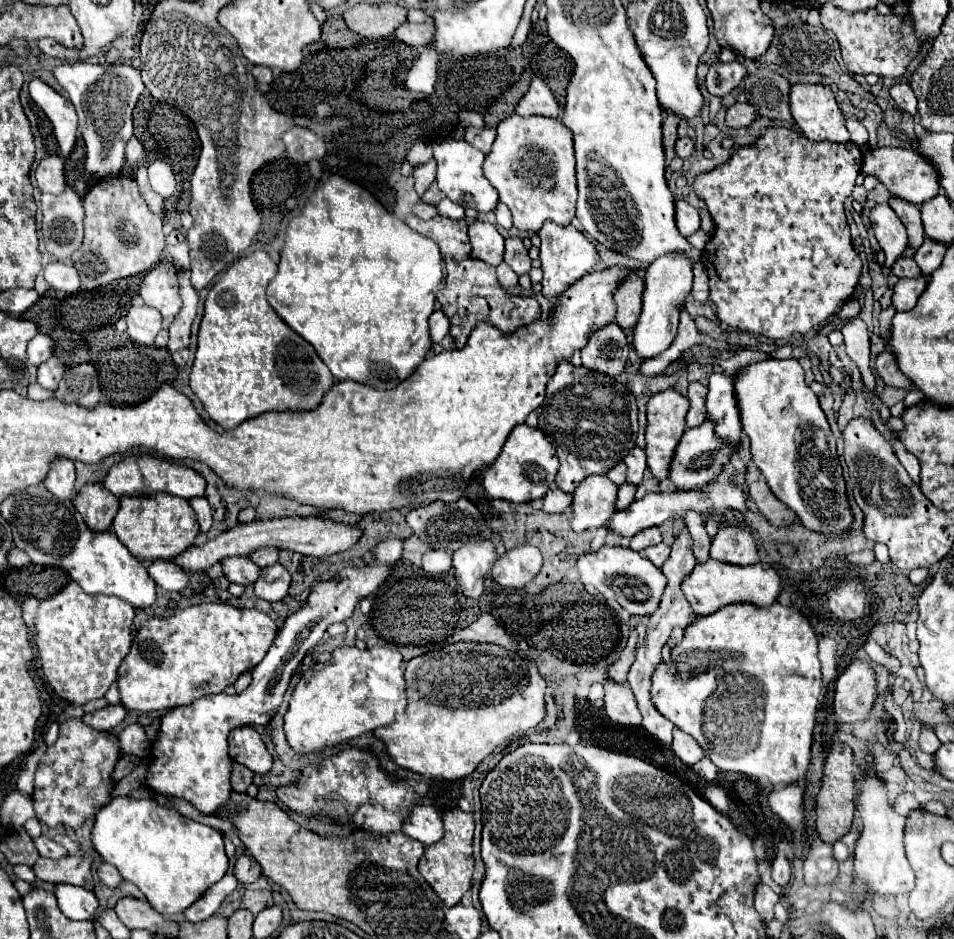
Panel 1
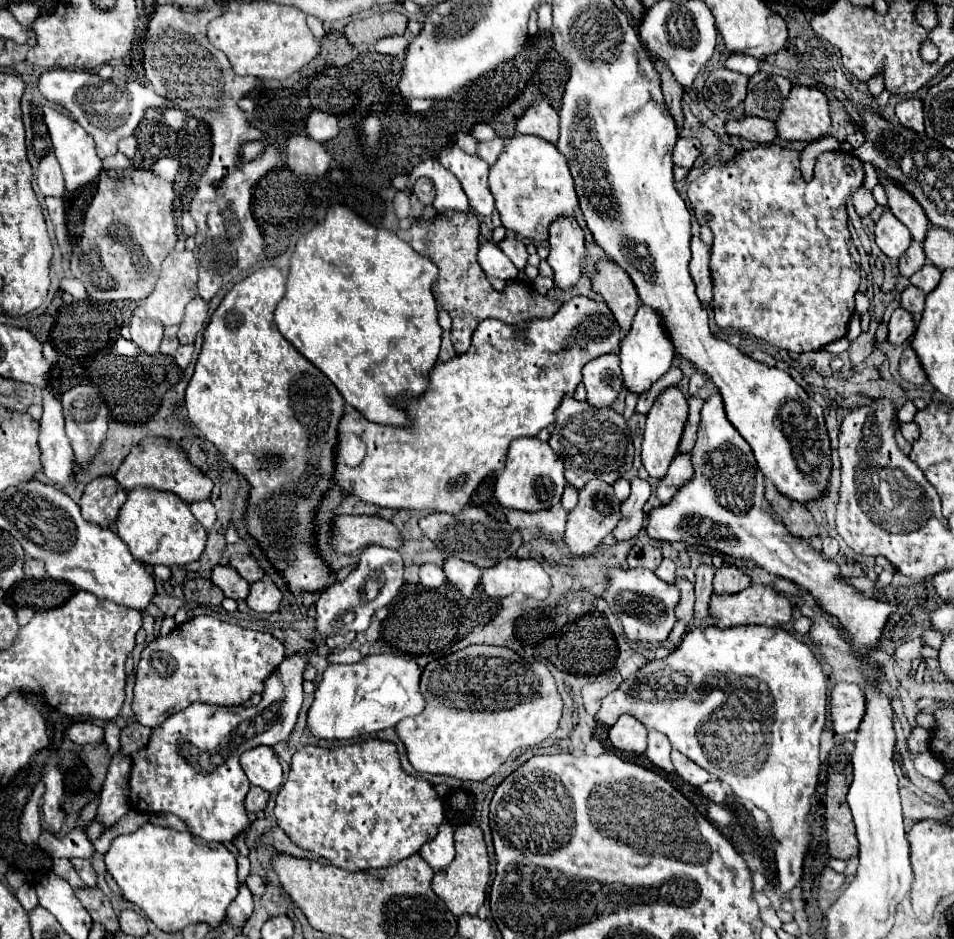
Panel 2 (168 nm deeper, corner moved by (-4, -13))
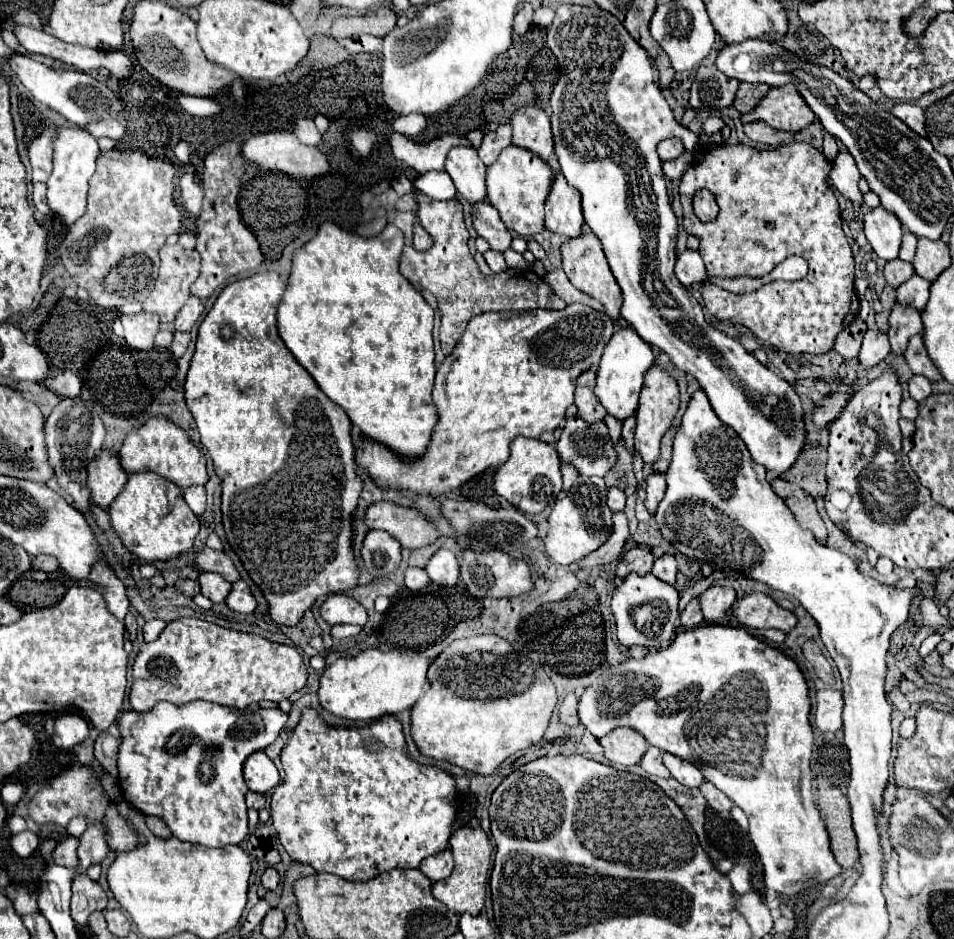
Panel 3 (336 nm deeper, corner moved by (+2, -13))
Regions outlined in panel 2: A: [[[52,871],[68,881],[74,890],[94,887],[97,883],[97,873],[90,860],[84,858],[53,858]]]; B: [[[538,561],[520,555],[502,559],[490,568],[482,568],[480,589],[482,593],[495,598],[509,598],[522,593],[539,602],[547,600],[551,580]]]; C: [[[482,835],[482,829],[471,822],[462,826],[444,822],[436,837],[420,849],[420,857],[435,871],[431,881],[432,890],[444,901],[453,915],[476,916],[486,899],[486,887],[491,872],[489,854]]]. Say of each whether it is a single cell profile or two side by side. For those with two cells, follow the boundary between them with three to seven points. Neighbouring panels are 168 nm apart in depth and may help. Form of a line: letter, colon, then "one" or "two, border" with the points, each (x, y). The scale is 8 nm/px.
A: two, border (69, 859), (73, 868), (87, 886)
B: one
C: two, border (456, 826), (453, 832), (454, 856), (447, 867), (435, 872)

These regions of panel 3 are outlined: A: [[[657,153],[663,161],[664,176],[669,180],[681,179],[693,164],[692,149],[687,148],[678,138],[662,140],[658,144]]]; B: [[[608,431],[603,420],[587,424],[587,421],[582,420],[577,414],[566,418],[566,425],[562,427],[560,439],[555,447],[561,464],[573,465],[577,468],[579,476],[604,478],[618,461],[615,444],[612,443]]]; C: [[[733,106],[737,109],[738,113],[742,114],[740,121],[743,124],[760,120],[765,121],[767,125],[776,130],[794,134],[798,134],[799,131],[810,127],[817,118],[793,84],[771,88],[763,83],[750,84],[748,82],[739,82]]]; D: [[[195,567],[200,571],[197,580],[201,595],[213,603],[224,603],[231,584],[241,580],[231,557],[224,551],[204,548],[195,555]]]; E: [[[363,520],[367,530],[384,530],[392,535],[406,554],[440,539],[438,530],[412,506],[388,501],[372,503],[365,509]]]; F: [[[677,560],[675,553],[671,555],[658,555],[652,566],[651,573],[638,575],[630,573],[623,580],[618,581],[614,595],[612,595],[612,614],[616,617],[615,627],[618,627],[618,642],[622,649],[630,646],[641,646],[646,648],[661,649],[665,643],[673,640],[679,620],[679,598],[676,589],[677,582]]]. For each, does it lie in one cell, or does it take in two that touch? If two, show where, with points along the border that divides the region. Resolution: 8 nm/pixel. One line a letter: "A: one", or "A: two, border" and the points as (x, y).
A: two, border (687, 148), (674, 160), (663, 162)
B: one
C: two, border (771, 88), (751, 111), (742, 114)
D: two, border (200, 571), (218, 572), (231, 583)
E: one
F: two, border (651, 573), (663, 580), (675, 586)

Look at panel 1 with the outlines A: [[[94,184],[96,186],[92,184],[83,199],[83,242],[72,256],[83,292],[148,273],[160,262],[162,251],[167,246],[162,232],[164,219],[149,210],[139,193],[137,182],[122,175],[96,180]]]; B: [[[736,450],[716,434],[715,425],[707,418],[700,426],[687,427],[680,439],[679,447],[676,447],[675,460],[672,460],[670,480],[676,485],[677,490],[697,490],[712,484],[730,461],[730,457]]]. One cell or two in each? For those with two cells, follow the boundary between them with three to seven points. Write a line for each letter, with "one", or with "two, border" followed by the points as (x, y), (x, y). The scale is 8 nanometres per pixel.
A: one
B: one

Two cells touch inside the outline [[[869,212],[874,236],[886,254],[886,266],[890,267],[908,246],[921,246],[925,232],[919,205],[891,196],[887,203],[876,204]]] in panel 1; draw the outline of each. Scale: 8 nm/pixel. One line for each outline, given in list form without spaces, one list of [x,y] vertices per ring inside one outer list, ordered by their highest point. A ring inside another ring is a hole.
[[[897,196],[888,198],[887,204],[896,212],[901,222],[904,223],[904,227],[907,230],[908,245],[914,249],[919,248],[925,238],[919,205],[912,204],[912,202]]]
[[[887,203],[876,204],[869,212],[874,236],[877,237],[881,250],[886,254],[886,266],[890,267],[893,260],[901,256],[909,246],[907,230]]]

